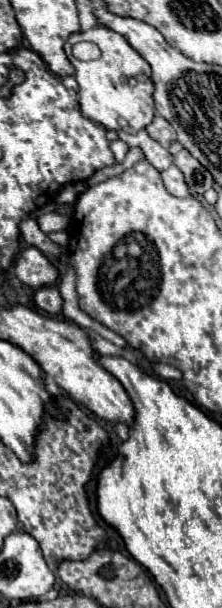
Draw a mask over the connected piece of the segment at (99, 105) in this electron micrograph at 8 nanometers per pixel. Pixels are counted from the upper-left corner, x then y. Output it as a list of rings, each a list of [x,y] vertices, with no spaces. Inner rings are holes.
[[[98,23],[88,31],[72,33],[70,39],[66,41],[66,53],[76,67],[76,81],[80,85],[78,89],[80,111],[84,117],[102,123],[106,129],[114,129],[114,131],[122,129],[128,133],[136,133],[144,129],[154,119],[156,107],[152,103],[152,91],[154,91],[154,83],[150,77],[152,71],[148,63],[144,63],[144,59],[130,47],[130,43],[122,35],[116,35],[114,31],[108,31],[108,27],[100,27]],[[78,41],[96,43],[102,51],[102,57],[88,63],[76,61],[70,55],[70,47]]]

